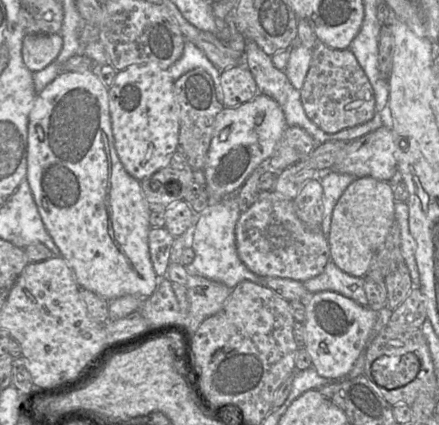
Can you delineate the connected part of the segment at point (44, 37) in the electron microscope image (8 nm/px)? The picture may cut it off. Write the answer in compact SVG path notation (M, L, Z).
M27 34L22 44L25 66L36 73L51 64L62 50L63 39L57 34Z

